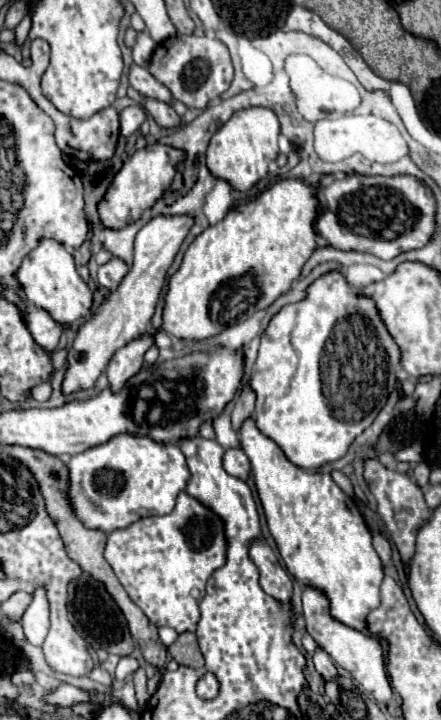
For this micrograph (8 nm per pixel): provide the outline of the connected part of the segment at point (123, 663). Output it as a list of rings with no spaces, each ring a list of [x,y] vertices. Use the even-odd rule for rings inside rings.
[[[130,656],[120,658],[120,664],[118,664],[118,668],[116,668],[116,676],[114,676],[114,680],[124,680],[124,678],[130,676],[136,668],[138,668],[138,662],[136,662],[134,658],[130,658]]]

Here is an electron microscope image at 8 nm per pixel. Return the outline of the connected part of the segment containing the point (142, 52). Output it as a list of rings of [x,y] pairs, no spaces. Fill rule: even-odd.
[[[138,32],[136,44],[132,46],[132,58],[140,66],[148,66],[148,56],[152,56],[152,48],[156,48],[156,42],[148,36],[148,32]]]

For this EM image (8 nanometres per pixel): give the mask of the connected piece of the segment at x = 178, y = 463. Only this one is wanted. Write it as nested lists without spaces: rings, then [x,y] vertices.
[[[118,434],[110,442],[88,448],[82,454],[72,456],[68,462],[68,500],[74,516],[90,530],[102,530],[106,534],[128,528],[146,516],[162,516],[172,512],[176,496],[186,488],[190,480],[190,470],[186,466],[186,458],[176,444],[156,444],[150,438]]]

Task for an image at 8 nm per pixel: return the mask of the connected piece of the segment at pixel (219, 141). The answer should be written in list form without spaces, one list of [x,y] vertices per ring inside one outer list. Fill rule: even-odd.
[[[246,108],[244,112],[236,112],[220,132],[216,132],[206,150],[206,166],[214,178],[226,180],[234,190],[246,192],[258,180],[268,174],[268,166],[278,156],[278,136],[280,124],[276,114],[270,108]]]

